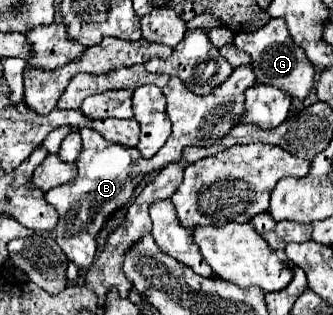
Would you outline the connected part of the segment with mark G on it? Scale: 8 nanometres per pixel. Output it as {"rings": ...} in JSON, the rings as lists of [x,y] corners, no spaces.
{"rings":[[[271,19],[265,27],[253,33],[237,33],[233,43],[251,55],[251,65],[257,75],[257,83],[271,83],[297,99],[305,99],[313,89],[315,69],[309,63],[305,51],[293,43],[283,19]]]}

